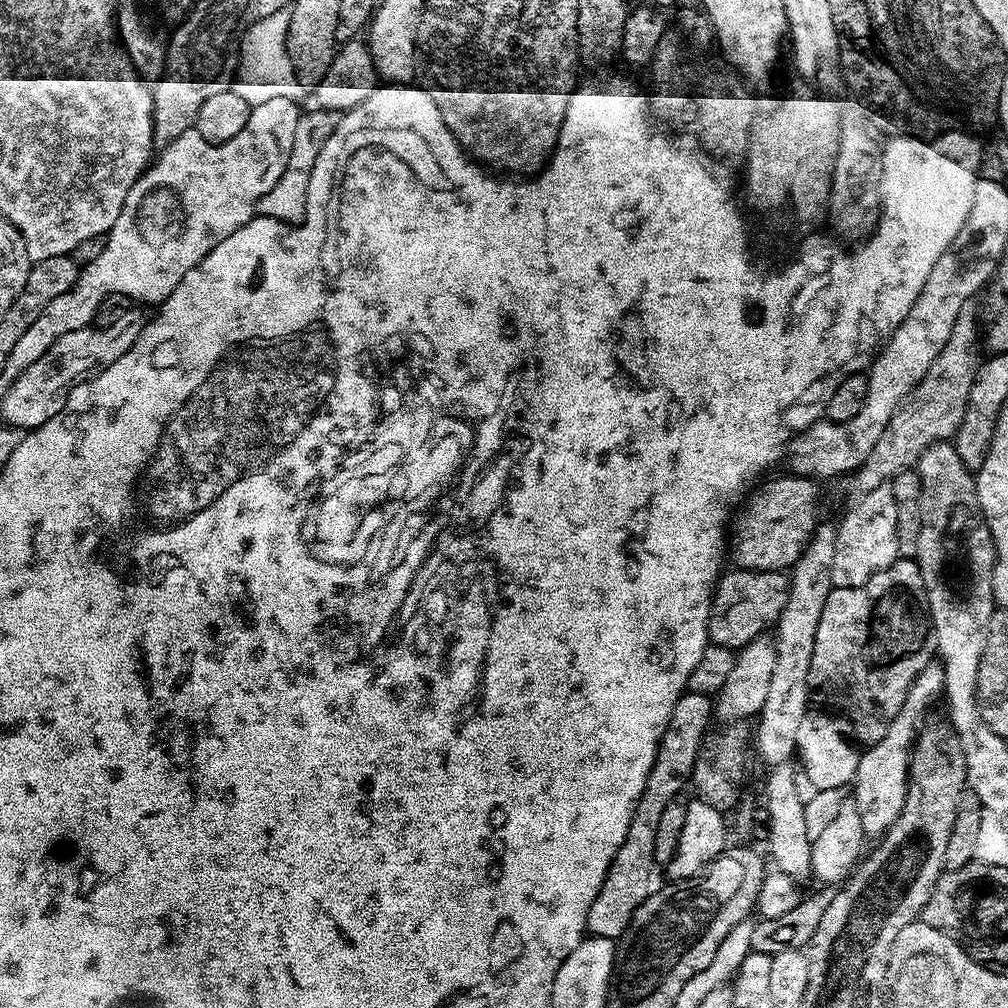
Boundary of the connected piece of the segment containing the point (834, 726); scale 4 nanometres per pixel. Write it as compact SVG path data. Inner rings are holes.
M809 710L802 720L802 726L799 727L796 752L802 775L810 778L817 791L835 788L844 790L856 779L861 749L852 732L852 724L839 714L828 710Z

